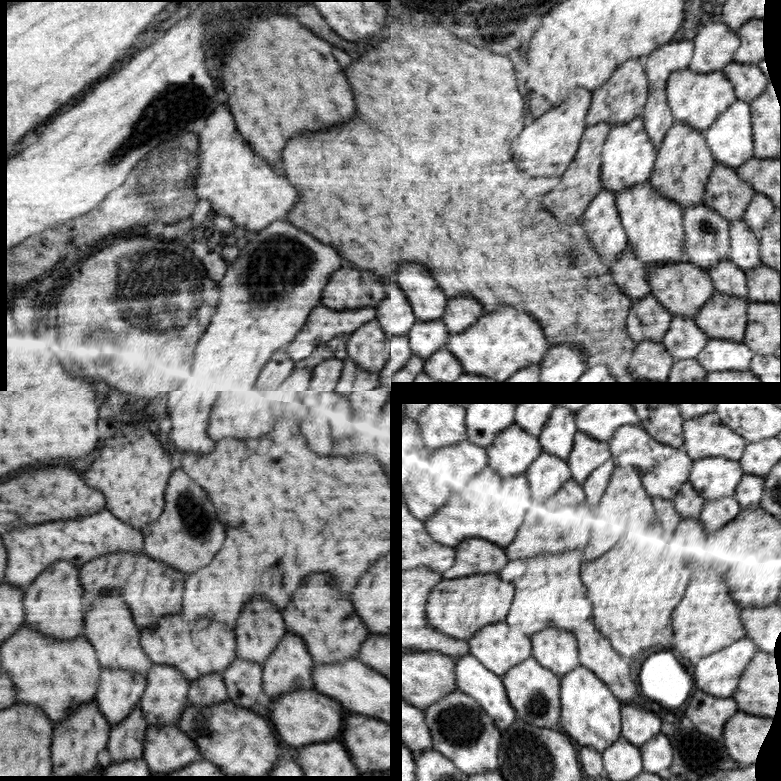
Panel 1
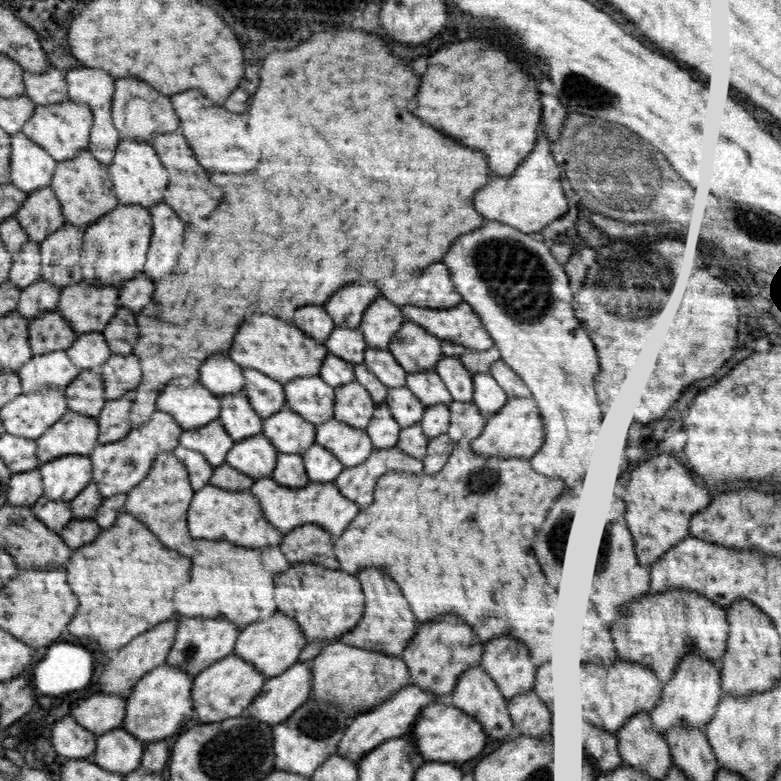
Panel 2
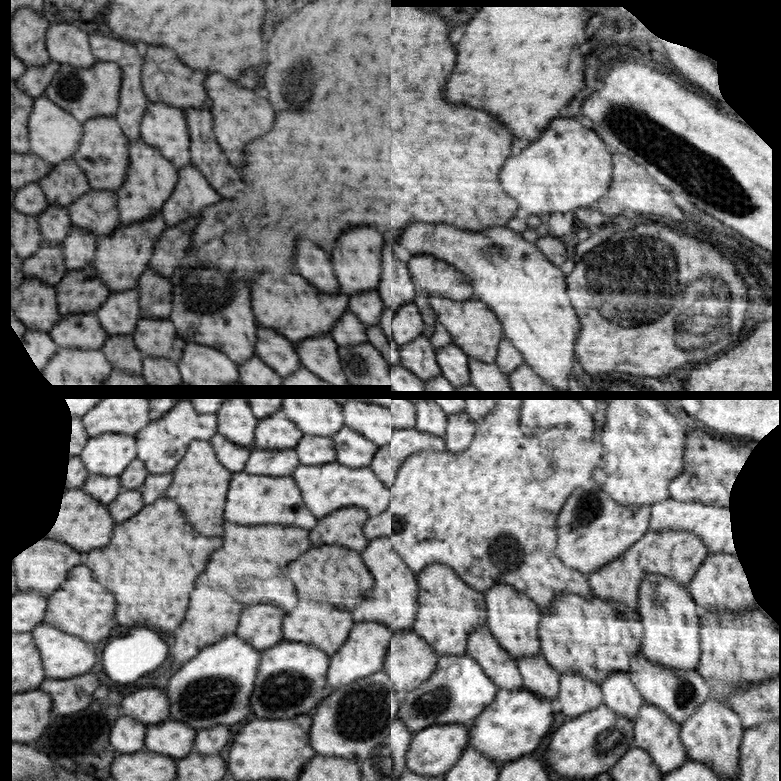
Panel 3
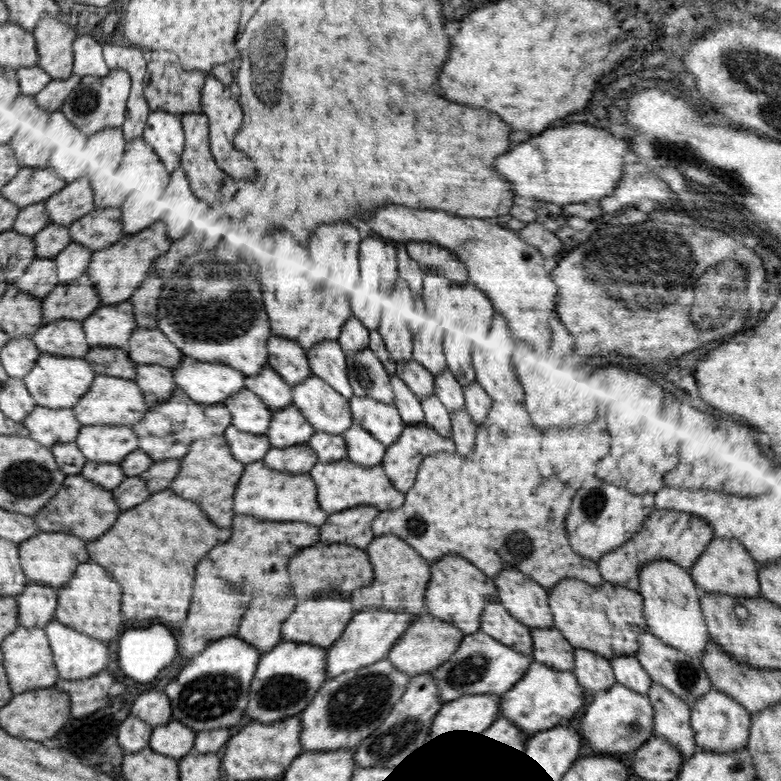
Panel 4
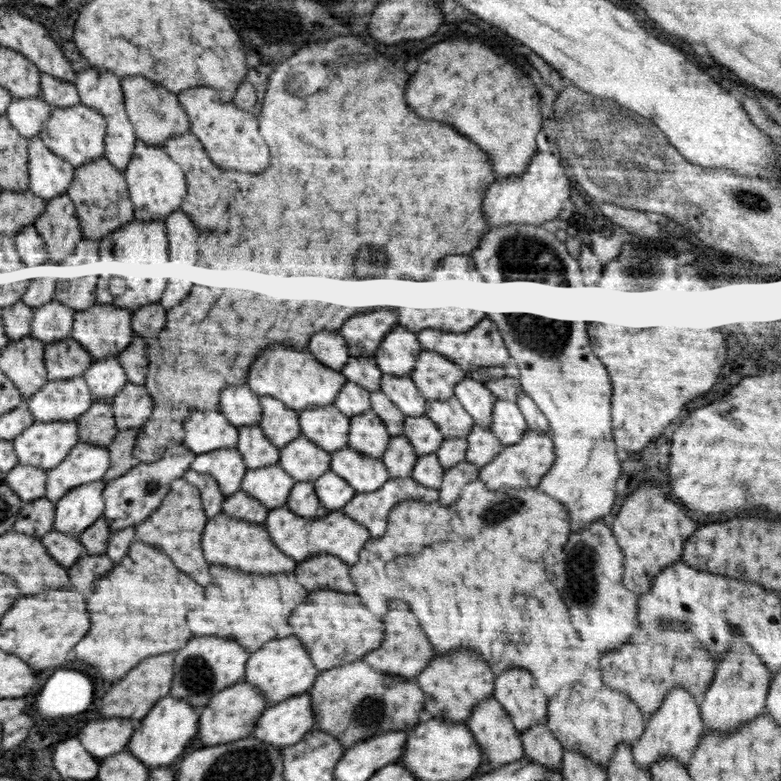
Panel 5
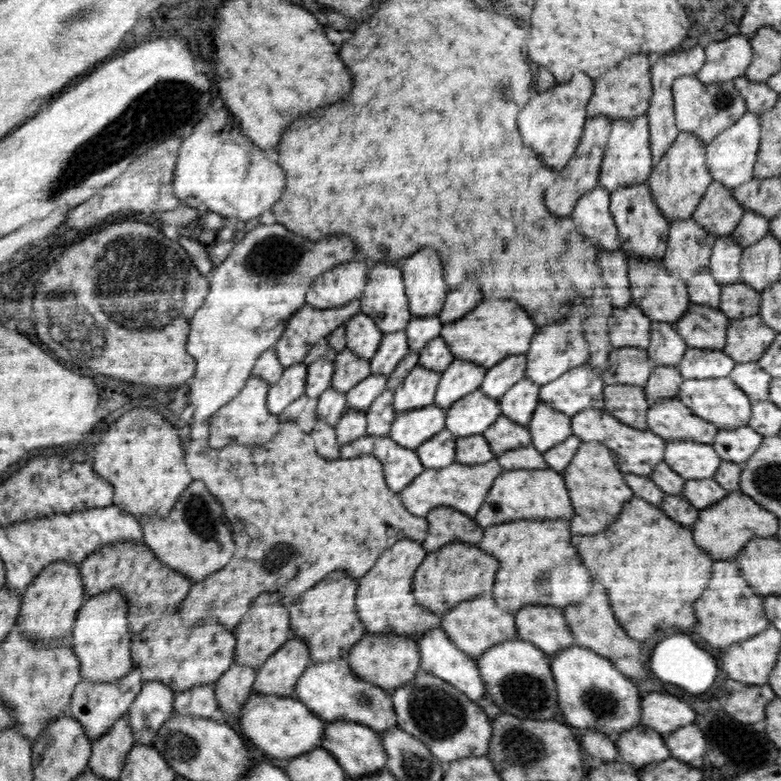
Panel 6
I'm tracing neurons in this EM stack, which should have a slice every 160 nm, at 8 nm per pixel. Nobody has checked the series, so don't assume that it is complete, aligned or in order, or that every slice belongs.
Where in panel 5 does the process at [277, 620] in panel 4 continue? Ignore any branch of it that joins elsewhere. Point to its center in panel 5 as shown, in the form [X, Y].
[210, 665]

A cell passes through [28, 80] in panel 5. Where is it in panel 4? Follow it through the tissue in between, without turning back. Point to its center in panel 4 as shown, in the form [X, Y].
[57, 41]

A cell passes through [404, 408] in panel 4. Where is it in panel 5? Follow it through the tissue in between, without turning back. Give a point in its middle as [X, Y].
[400, 456]

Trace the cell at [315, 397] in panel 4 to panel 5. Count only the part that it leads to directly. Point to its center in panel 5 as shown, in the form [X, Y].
[305, 461]

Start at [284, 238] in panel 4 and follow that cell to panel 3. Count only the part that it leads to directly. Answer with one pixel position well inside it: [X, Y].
[315, 264]

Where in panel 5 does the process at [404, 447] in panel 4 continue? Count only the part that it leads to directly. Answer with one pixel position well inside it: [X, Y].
[373, 510]

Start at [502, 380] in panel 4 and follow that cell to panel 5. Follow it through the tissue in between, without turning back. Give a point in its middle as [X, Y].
[508, 423]

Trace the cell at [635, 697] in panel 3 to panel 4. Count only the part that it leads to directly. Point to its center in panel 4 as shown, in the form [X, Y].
[629, 671]

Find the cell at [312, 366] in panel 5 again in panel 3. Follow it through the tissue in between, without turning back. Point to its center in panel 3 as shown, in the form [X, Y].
[286, 301]

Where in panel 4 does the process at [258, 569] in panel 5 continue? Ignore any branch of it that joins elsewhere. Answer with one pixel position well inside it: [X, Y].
[280, 497]

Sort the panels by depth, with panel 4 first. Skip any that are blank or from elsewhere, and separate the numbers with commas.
4, 3, 6, 1, 2, 5

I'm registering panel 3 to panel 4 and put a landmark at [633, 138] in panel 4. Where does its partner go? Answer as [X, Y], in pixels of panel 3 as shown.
[626, 132]

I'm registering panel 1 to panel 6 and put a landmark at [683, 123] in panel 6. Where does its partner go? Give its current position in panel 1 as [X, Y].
[677, 102]

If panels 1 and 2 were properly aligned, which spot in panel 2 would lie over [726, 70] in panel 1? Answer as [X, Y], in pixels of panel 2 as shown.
[32, 93]

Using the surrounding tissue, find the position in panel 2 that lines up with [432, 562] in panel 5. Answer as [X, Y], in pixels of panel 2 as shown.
[418, 545]

